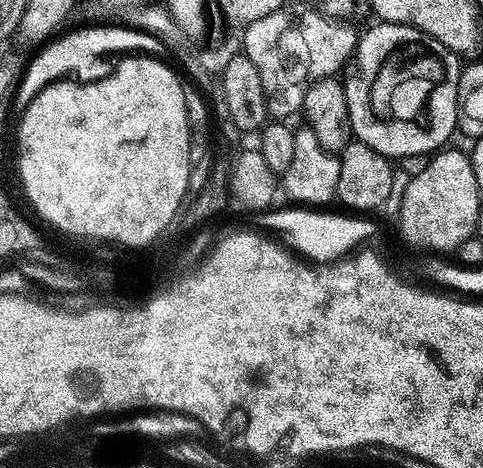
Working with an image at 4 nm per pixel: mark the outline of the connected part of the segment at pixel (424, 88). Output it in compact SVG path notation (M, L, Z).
M377 21L375 25L370 27L365 34L361 33L359 35L356 43L356 53L351 59L350 69L347 71L347 74L349 73L348 78L345 77L343 79L348 115L350 116L350 124L352 125L355 141L364 142L370 148L374 148L374 152L383 154L389 160L399 160L406 156L414 156L415 154L431 155L433 152L439 151L447 143L444 141L452 133L455 135L458 130L456 97L458 96L458 80L460 79L460 71L462 69L461 55L454 53L450 48L446 48L446 44L438 44L438 40L434 40L434 36L422 32L416 26L403 26L397 22L382 21Z

